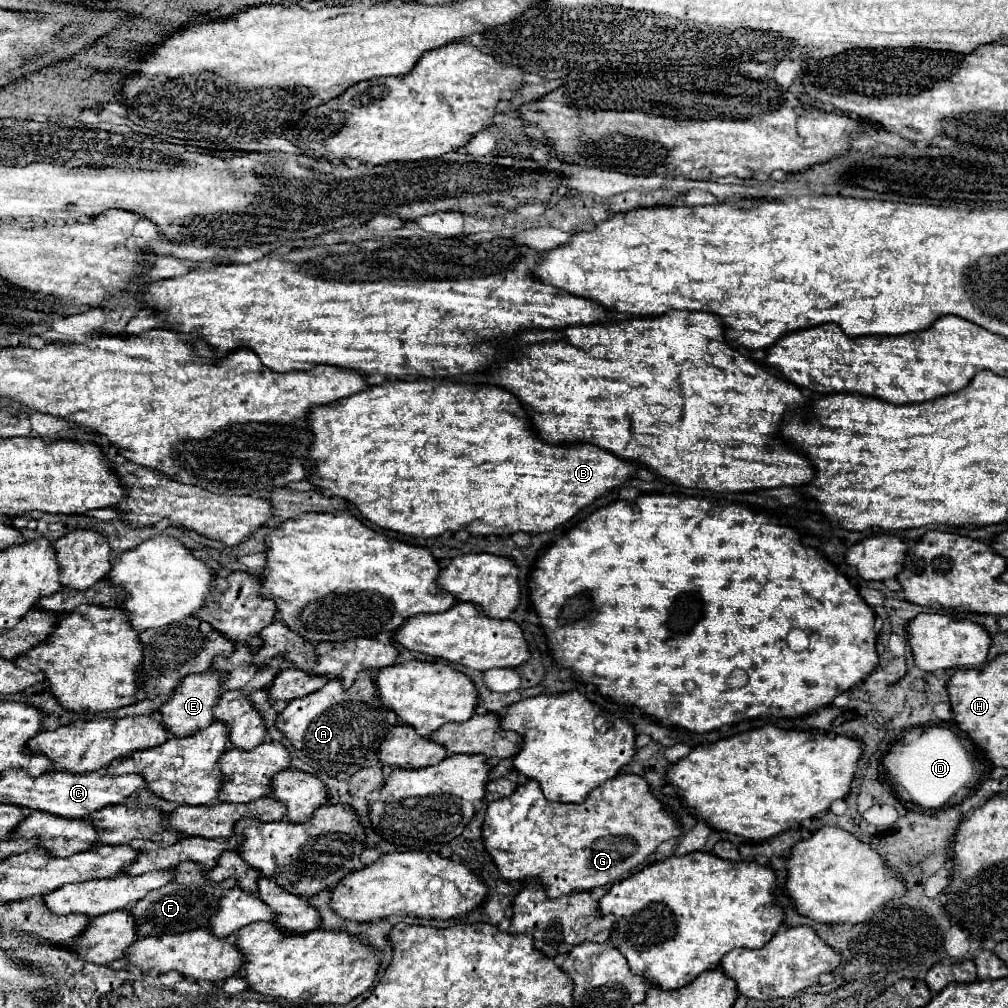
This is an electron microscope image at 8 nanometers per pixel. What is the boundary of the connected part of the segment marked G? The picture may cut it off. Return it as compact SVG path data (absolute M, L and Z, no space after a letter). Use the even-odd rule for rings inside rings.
M620 773L610 783L594 789L588 799L580 805L574 803L552 803L544 797L540 783L528 779L518 789L504 799L492 801L486 809L486 821L482 827L484 847L492 855L500 873L506 879L526 879L534 877L548 887L550 897L570 895L574 891L592 891L602 885L612 885L626 877L632 869L642 865L656 847L672 837L680 837L680 823L664 809L662 801L652 795L648 781L640 775Z

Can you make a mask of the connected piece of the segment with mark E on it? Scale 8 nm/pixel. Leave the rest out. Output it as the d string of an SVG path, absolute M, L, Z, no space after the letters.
M214 669L204 671L204 673L196 673L196 675L188 675L174 689L174 695L170 697L170 701L160 707L162 723L166 725L166 729L172 731L176 737L186 737L186 735L194 735L196 731L212 725L216 721L214 707L222 695L222 677L224 677L222 671L214 671Z

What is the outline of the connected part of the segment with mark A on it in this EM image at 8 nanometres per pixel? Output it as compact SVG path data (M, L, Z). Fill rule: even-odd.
M358 677L350 689L342 687L342 679L330 679L316 693L290 701L278 715L276 727L292 741L298 757L316 773L344 779L344 775L354 775L364 767L380 765L380 745L388 731L398 725L398 715L376 699L378 689L370 677Z

